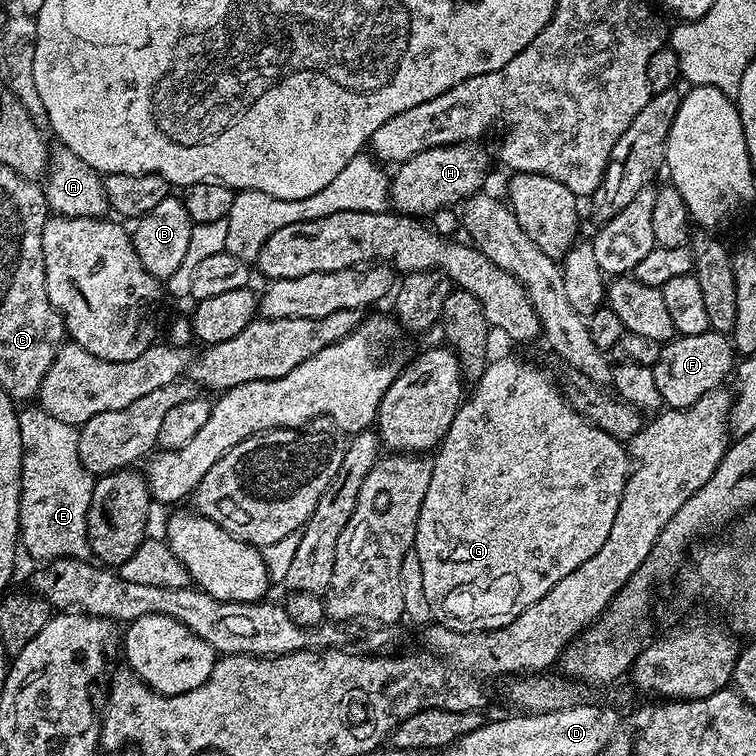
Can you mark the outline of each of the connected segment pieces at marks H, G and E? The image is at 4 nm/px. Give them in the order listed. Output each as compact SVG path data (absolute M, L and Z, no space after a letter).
M449 144L420 151L414 158L403 161L389 183L393 209L401 215L422 218L479 193L484 188L490 160L486 153L470 149L467 145Z
M516 356L494 360L485 363L484 373L475 383L476 390L472 397L470 394L461 403L454 414L454 422L450 422L450 430L446 430L444 439L438 445L435 453L437 456L431 457L430 487L426 489L426 498L422 498L422 510L416 527L414 555L418 562L422 562L422 590L426 590L433 621L441 628L455 632L489 632L514 622L514 618L518 618L522 610L534 606L534 602L538 602L542 594L550 594L554 585L578 570L578 566L582 566L586 558L594 558L594 554L598 554L602 547L602 542L610 538L610 526L614 526L614 514L618 514L618 502L622 502L622 492L626 490L630 471L627 447L606 434L606 430L598 430L598 426L575 412L553 377L551 380L538 365L531 364L528 360L519 360Z
M39 406L23 407L17 416L24 451L20 467L19 543L36 560L83 560L89 555L88 511L94 477L78 458L79 431Z

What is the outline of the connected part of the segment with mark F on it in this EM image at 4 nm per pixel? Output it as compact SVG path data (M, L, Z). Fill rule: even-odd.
M711 330L702 334L690 334L689 336L677 335L661 347L658 354L658 362L652 365L652 373L654 374L654 383L657 384L658 390L662 394L664 404L668 408L689 408L694 406L694 402L698 402L698 398L702 398L702 394L706 394L710 390L721 387L725 383L724 379L729 379L730 373L734 368L734 345L725 333L713 332Z

